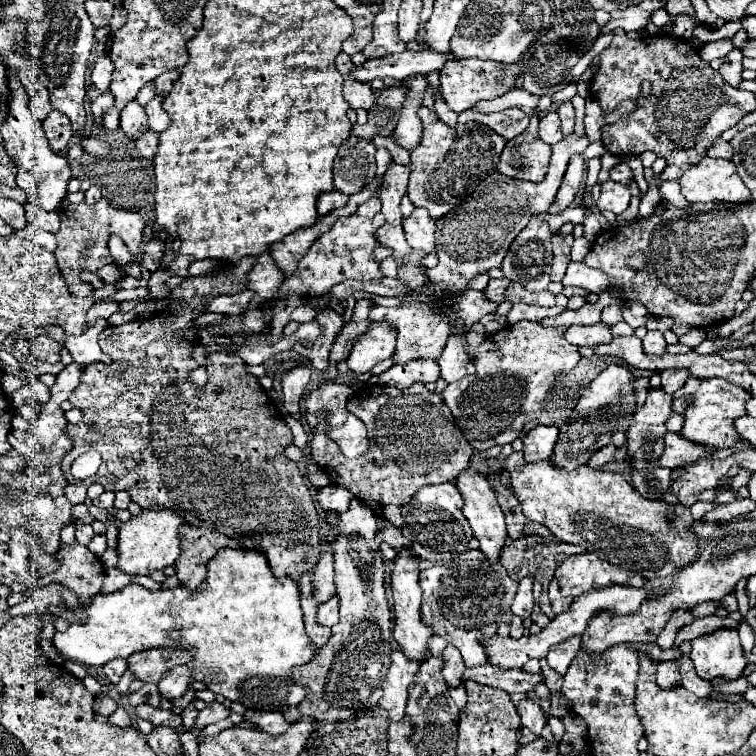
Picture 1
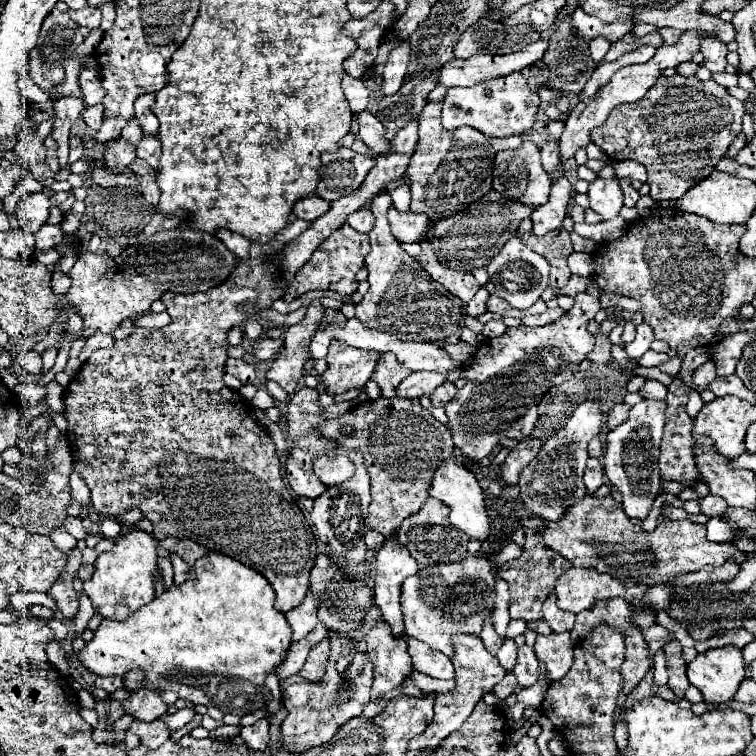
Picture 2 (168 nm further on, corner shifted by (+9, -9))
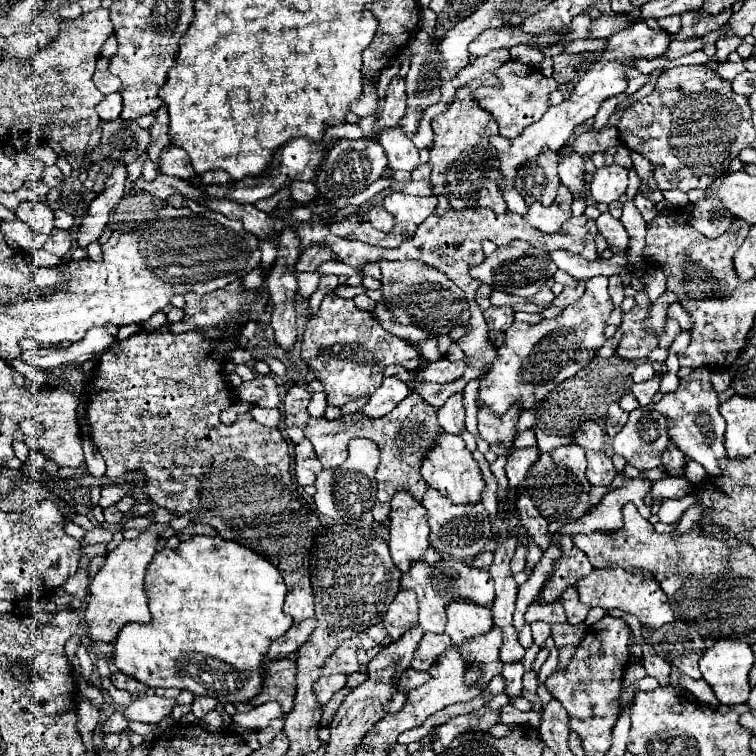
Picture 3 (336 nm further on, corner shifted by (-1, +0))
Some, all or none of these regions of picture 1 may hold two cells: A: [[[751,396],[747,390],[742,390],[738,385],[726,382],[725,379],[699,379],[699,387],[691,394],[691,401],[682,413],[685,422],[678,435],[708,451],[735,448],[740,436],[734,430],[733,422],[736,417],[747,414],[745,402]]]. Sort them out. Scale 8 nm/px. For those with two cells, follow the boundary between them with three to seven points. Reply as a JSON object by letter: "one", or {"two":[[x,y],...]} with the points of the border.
{"A":"one"}

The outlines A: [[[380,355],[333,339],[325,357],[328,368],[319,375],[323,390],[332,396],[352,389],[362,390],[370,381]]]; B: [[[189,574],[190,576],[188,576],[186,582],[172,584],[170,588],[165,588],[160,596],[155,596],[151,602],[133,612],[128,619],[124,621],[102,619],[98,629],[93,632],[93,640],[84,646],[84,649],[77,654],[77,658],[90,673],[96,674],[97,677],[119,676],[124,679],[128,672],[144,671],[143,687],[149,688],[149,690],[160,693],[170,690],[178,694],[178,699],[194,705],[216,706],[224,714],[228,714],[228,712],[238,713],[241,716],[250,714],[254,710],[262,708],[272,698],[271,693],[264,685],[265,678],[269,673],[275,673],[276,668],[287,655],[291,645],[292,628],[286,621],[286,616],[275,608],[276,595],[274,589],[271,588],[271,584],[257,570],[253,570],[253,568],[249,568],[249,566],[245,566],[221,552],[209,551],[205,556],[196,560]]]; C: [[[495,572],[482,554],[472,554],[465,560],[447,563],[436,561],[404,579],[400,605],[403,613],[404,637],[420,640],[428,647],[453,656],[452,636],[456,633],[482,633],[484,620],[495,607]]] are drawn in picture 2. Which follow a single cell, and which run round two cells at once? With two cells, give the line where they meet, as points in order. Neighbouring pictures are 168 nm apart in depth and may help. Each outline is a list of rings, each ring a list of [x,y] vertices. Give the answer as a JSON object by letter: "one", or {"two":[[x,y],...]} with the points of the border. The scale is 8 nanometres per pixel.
{"A":"one","B":"one","C":"one"}

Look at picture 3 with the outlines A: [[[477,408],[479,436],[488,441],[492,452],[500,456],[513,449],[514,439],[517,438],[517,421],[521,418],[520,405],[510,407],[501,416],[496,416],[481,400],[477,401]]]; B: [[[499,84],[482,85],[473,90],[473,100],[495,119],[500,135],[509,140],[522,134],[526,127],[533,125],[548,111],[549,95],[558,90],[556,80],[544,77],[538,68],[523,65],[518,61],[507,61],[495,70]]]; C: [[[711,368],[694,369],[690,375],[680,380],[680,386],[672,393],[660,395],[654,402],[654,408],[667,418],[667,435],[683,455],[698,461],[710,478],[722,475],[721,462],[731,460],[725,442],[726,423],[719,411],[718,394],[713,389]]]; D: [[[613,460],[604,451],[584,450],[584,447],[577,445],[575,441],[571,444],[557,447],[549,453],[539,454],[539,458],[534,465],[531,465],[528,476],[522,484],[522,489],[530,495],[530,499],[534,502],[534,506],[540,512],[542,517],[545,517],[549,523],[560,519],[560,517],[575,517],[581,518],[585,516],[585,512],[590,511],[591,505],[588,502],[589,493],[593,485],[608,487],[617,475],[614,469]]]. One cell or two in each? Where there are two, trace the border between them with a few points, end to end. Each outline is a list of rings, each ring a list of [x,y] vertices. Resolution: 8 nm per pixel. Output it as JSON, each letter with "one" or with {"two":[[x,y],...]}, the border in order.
{"A":"one","B":"one","C":"one","D":{"two":[[586,450],[584,453],[586,460],[585,476],[592,485]]}}

